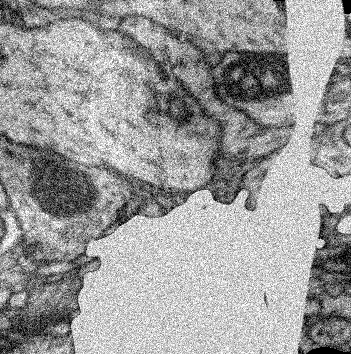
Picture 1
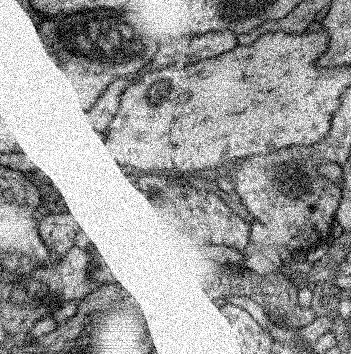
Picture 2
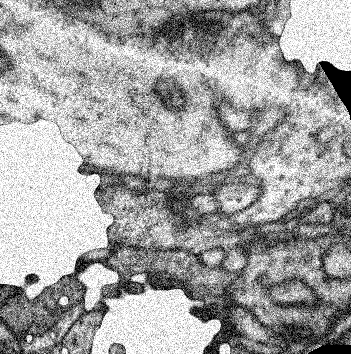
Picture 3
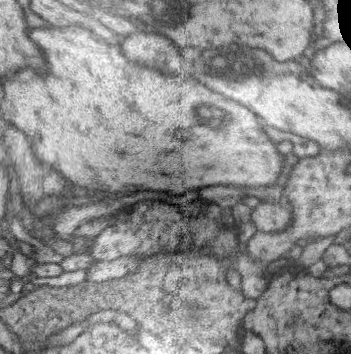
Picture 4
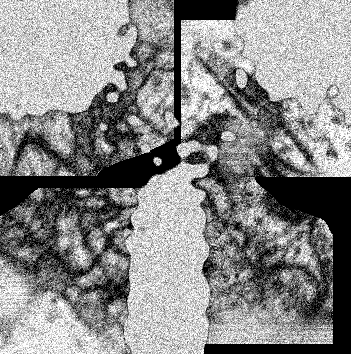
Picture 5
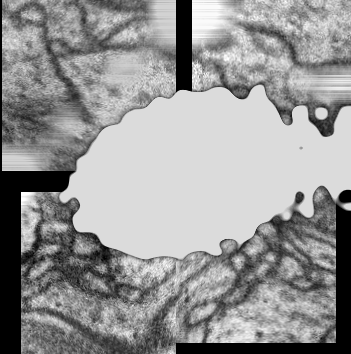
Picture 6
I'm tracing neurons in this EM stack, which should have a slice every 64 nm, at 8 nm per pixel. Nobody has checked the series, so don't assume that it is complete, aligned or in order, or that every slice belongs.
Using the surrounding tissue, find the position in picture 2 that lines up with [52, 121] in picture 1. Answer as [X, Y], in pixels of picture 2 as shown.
[268, 116]

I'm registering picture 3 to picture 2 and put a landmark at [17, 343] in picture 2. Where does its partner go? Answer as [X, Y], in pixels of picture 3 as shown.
[265, 279]

